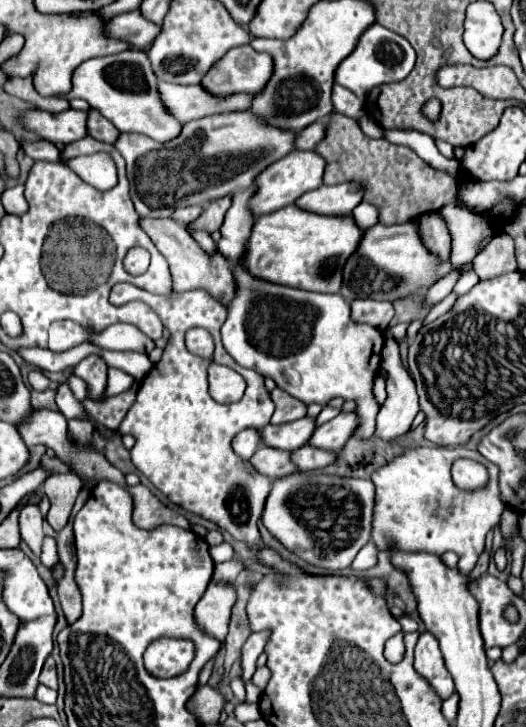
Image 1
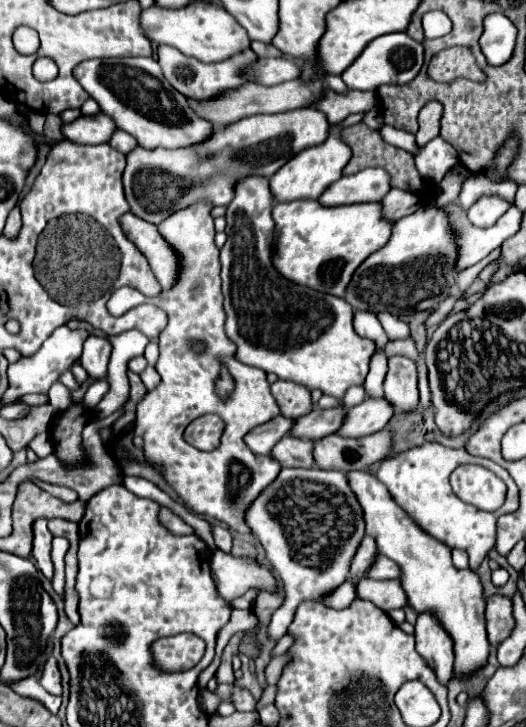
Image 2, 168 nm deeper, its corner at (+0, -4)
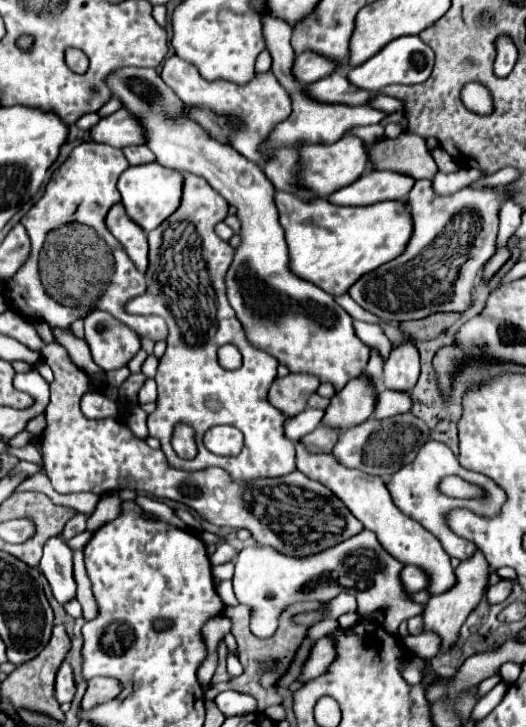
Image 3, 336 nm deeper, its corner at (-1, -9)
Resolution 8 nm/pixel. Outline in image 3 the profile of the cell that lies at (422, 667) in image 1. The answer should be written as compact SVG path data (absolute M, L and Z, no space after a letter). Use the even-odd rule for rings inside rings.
M477 551L473 559L463 561L455 569L455 575L457 575L457 585L453 589L449 589L449 593L441 593L437 597L431 597L429 603L425 605L425 611L423 611L423 629L433 631L433 633L437 633L441 637L441 653L447 653L457 643L461 625L465 623L467 615L477 607L477 603L481 601L483 589L487 587L489 565L487 565L483 553Z

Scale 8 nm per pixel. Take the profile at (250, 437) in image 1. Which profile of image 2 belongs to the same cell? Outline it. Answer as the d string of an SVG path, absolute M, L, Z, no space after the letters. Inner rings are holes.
M276 416L270 422L254 428L246 436L246 444L256 454L268 454L274 448L274 444L278 440L282 440L292 430L292 424L294 424L294 420L288 420L284 416Z

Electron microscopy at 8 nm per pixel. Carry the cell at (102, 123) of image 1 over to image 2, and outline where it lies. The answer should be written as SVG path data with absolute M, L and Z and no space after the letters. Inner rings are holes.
M116 130L116 132L114 132L114 136L112 136L112 140L110 140L108 144L110 144L112 148L116 148L116 150L124 152L124 154L128 154L132 148L136 148L136 146L138 146L136 138L134 138L134 136L130 136L128 132L122 132L122 130Z

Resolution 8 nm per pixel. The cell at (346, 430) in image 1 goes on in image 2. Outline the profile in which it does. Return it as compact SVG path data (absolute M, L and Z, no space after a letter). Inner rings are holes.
M366 398L362 404L348 410L342 428L338 430L340 436L366 436L370 432L382 430L390 418L394 416L392 404L382 398Z

